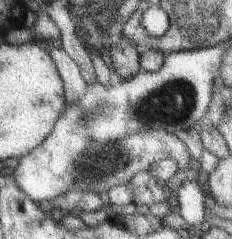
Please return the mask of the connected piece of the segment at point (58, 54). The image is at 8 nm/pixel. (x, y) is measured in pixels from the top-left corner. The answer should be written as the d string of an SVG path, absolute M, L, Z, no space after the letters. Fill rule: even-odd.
M45 40L49 45L48 55L51 57L52 64L55 65L57 74L62 82L63 98L67 106L74 105L86 91L86 84L83 82L77 67L69 57L65 56L62 49L52 46L51 41Z

